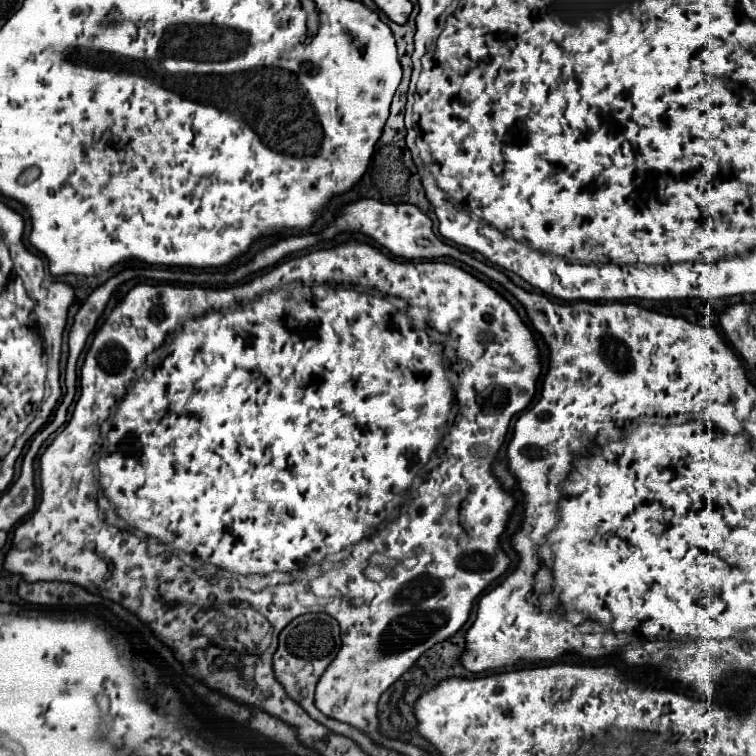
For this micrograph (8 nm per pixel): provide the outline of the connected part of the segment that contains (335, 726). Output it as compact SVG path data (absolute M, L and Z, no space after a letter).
M326 613L300 615L292 623L288 623L284 627L284 631L280 633L280 643L278 643L278 649L274 653L274 673L276 673L276 679L280 681L280 685L284 687L286 695L292 701L296 701L312 719L316 719L318 723L328 727L328 731L348 737L348 725L346 723L328 719L314 707L316 683L322 677L322 673L328 669L328 665L334 661L336 653L340 651L340 645L342 645L340 627L338 627L336 619L332 619Z

